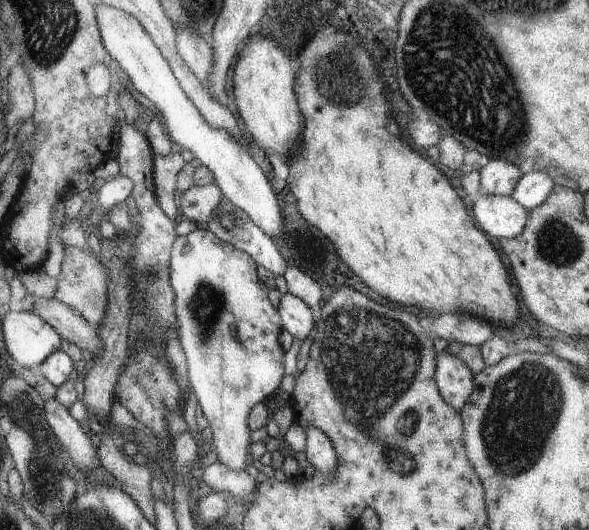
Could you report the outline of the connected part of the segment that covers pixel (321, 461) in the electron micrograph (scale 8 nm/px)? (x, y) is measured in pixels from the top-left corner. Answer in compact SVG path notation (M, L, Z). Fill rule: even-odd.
M306 427L304 431L307 462L317 473L325 477L332 476L337 469L337 455L335 455L331 441L313 427Z

